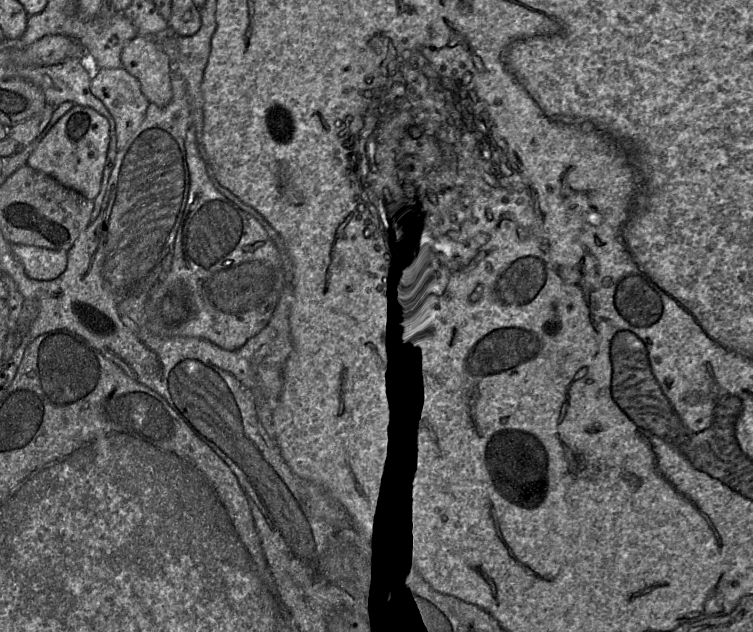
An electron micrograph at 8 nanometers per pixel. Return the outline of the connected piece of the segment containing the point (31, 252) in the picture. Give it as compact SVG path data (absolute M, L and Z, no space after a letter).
M23 244L12 245L12 250L31 279L53 280L60 276L67 266L67 251L65 250Z

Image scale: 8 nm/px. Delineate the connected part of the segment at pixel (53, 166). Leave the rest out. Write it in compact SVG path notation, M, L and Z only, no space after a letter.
M74 105L52 126L31 153L26 165L94 200L100 191L109 141L107 119L90 107Z

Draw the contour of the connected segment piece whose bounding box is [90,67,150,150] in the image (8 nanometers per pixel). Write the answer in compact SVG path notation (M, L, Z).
M121 67L94 70L90 82L90 91L104 104L114 119L116 147L121 150L143 122L150 102L142 93L138 80Z

